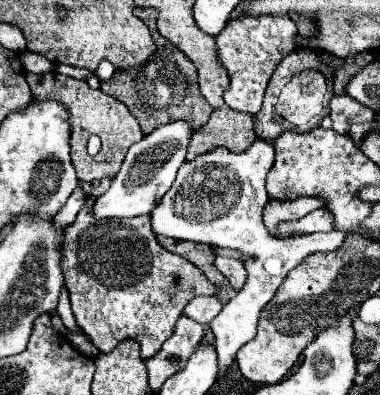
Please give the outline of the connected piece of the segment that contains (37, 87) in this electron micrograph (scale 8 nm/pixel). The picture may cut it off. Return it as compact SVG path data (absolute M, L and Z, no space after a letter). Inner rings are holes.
M48 72L42 76L36 74L26 74L26 82L32 90L34 100L56 100L68 108L68 122L72 126L70 132L70 156L72 156L72 166L76 168L76 176L82 182L92 182L92 180L102 180L104 176L116 176L118 168L130 148L130 144L138 142L144 134L140 132L138 120L130 114L130 110L116 98L104 94L102 90L92 90L84 80L74 80L70 76L56 76L56 72ZM90 134L98 134L102 138L102 148L96 156L90 156L86 150L86 142Z

